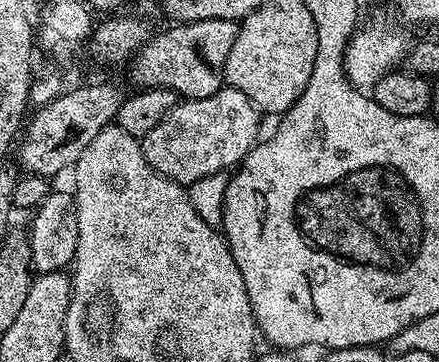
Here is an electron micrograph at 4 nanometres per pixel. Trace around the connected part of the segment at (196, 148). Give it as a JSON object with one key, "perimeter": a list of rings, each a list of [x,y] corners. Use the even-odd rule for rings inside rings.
{"perimeter":[[[221,87],[217,93],[206,99],[181,100],[160,120],[158,127],[154,127],[154,131],[150,131],[142,139],[146,163],[150,163],[150,167],[154,167],[154,171],[158,171],[163,177],[191,187],[198,179],[215,177],[239,165],[244,156],[258,144],[258,138],[261,136],[260,120],[260,110],[237,89]]]}

